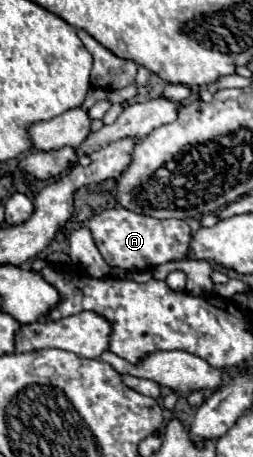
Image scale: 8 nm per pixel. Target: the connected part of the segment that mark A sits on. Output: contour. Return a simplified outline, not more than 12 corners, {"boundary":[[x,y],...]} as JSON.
{"boundary":[[124,207],[88,229],[104,261],[150,271],[186,259],[186,221]]}

